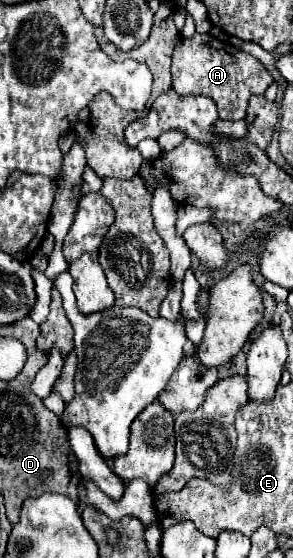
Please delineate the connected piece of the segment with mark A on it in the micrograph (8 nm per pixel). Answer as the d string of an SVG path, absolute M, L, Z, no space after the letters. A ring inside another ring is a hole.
M193 34L191 38L181 38L173 52L171 64L173 90L181 96L205 94L213 98L221 120L243 120L247 114L247 104L253 94L265 94L265 90L275 82L267 68L253 58L249 52L235 48L233 44L221 42L211 34Z

